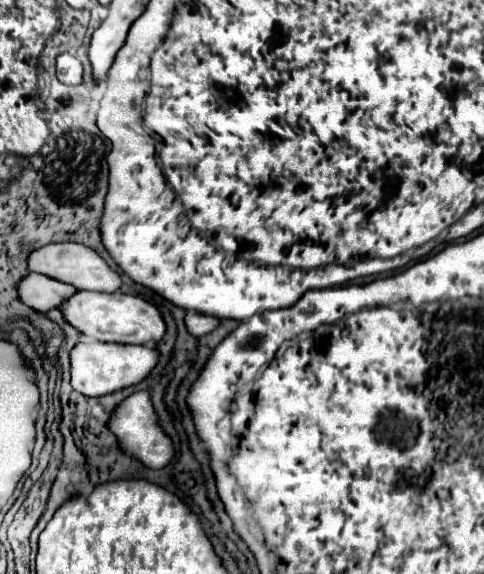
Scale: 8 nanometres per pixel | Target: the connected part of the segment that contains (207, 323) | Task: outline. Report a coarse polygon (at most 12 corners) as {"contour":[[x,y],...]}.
{"contour":[[187,313],[185,325],[193,337],[211,333],[219,319]]}

